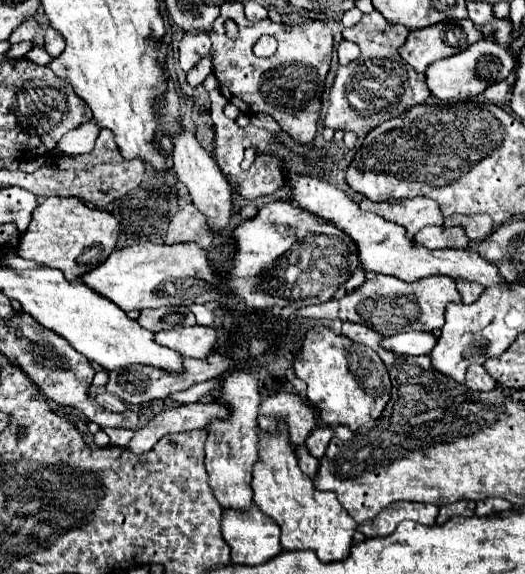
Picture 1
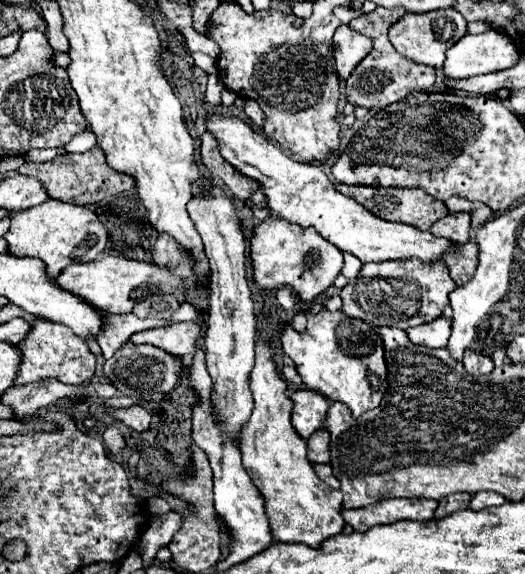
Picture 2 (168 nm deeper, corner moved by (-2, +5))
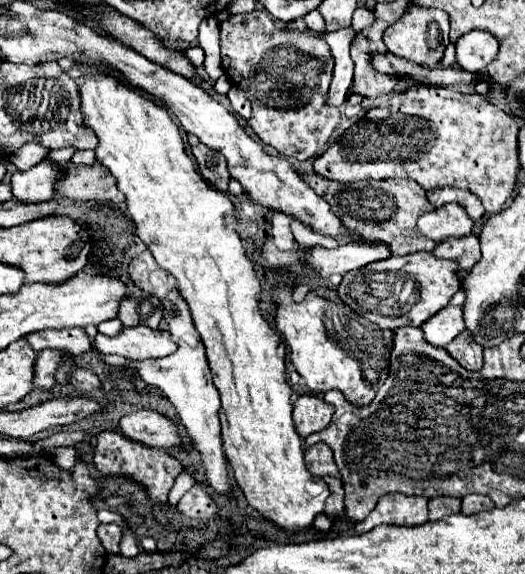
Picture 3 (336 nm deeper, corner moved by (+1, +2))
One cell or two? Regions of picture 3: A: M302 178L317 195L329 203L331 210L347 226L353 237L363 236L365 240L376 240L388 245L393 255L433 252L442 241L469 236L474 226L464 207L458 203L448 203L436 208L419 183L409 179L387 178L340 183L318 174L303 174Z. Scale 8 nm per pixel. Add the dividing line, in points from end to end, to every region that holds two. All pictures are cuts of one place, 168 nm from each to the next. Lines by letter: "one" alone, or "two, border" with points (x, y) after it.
A: two, border (435, 207), (433, 210), (425, 212), (415, 224), (423, 234), (437, 243)

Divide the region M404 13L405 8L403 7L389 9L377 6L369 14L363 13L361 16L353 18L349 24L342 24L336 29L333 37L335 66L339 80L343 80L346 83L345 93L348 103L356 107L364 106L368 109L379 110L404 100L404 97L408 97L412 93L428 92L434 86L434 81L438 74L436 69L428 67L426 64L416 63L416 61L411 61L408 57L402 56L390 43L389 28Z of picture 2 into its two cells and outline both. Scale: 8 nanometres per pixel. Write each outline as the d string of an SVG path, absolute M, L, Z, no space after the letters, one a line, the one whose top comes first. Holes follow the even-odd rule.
M377 6L374 11L369 14L363 13L361 16L353 18L349 23L352 29L368 36L368 39L372 41L372 49L345 81L345 93L348 103L356 107L364 106L368 109L379 110L404 100L404 97L408 97L412 93L428 92L434 86L438 74L436 69L402 56L390 43L389 28L404 13L405 8L403 7L389 9Z
M342 24L334 34L333 47L339 80L346 81L356 66L370 53L372 41L368 36L352 29L349 24Z

